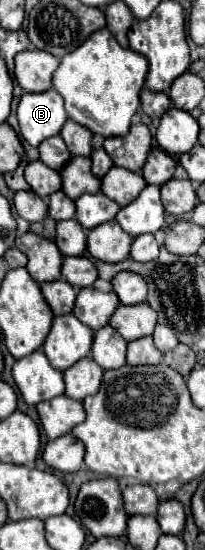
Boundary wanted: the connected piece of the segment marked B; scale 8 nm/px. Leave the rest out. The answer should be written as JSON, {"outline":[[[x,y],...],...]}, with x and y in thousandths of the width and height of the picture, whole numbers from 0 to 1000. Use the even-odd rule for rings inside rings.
{"outline":[[[249,160],[200,171],[112,171],[83,196],[83,215],[112,251],[151,265],[190,265],[220,251],[288,244],[337,211],[298,171]]]}

